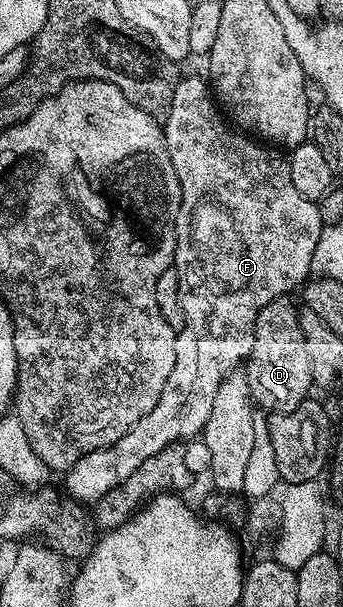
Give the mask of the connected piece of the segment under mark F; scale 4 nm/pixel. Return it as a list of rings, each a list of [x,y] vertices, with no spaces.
[[[187,75],[180,79],[179,84],[173,90],[173,102],[167,107],[167,115],[163,124],[169,158],[173,162],[173,170],[177,174],[177,182],[181,186],[179,209],[175,215],[175,258],[173,261],[173,267],[179,279],[179,297],[183,311],[183,327],[178,329],[175,337],[177,362],[173,366],[173,374],[169,374],[169,382],[165,382],[165,390],[161,390],[161,398],[157,402],[157,406],[153,406],[153,410],[149,410],[149,414],[145,414],[145,418],[141,418],[141,422],[137,422],[137,426],[133,426],[125,435],[117,438],[117,442],[113,442],[107,448],[85,454],[73,467],[67,469],[65,479],[67,479],[68,493],[66,492],[66,495],[75,502],[83,502],[79,500],[94,502],[101,499],[106,492],[113,490],[121,482],[125,482],[125,478],[129,478],[129,474],[133,474],[133,470],[137,470],[137,466],[141,466],[141,462],[153,458],[153,454],[172,447],[176,442],[183,442],[179,440],[187,440],[190,436],[198,437],[203,431],[205,422],[209,422],[209,414],[213,411],[213,398],[217,398],[217,388],[221,386],[226,376],[231,375],[246,361],[253,350],[253,334],[255,333],[257,314],[266,304],[273,302],[273,298],[294,293],[294,288],[296,287],[296,291],[308,279],[309,273],[312,271],[313,250],[317,250],[317,242],[325,227],[325,222],[319,213],[318,203],[305,198],[305,194],[300,194],[297,186],[293,186],[291,166],[284,157],[282,160],[281,157],[274,156],[269,149],[262,148],[262,146],[267,146],[260,143],[258,139],[232,127],[228,117],[221,111],[208,81],[204,77],[203,80],[199,76]]]

